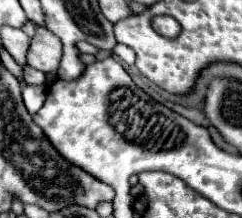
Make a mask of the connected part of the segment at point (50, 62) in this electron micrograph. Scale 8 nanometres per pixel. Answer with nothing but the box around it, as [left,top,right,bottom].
[28,25,60,73]

